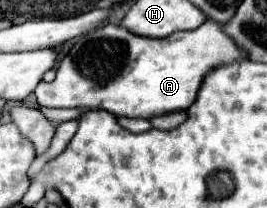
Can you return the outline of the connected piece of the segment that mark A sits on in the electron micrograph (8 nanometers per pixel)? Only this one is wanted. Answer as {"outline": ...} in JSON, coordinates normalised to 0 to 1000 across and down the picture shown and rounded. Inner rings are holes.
{"outline":[[[768,96],[760,125],[715,154],[655,154],[633,183],[588,192],[588,183],[536,183],[476,154],[453,125],[431,115],[386,115],[378,135],[348,144],[341,163],[296,173],[266,231],[266,250],[228,288],[213,375],[176,404],[154,394],[131,423],[139,490],[169,519],[273,519],[273,510],[363,510],[386,519],[431,558],[483,558],[483,567],[566,567],[596,548],[625,548],[648,529],[700,529],[730,471],[738,442],[768,385],[768,365],[865,298],[925,288],[925,250],[895,231],[865,173],[843,173],[828,115],[798,96]]]}

